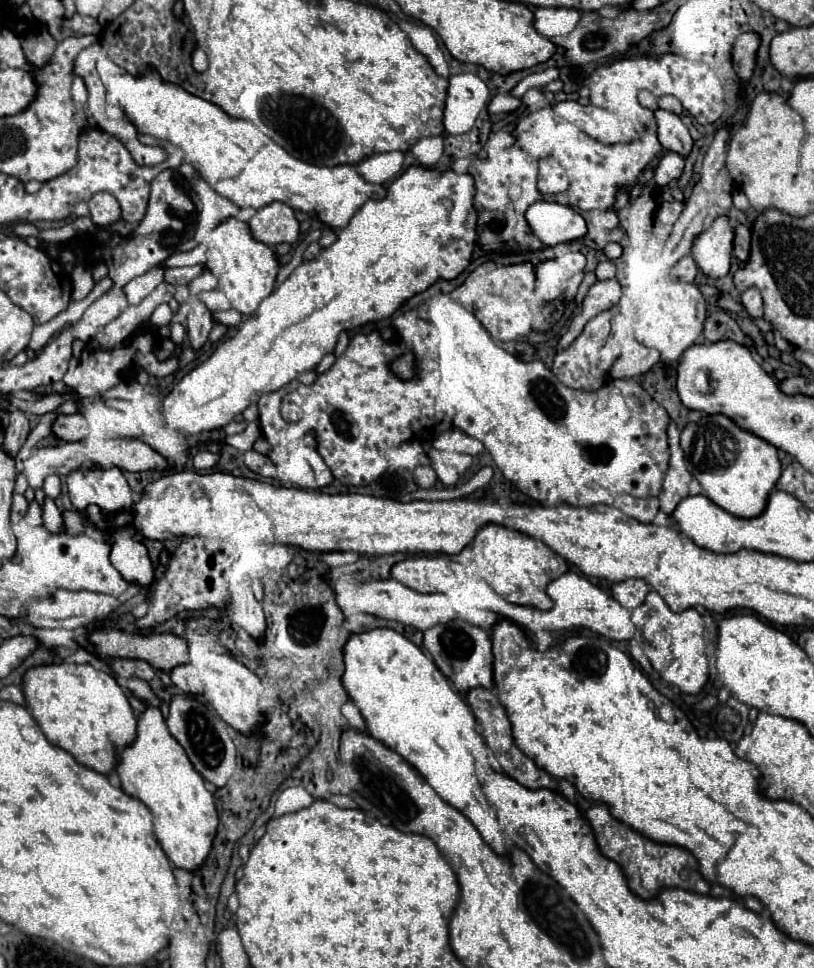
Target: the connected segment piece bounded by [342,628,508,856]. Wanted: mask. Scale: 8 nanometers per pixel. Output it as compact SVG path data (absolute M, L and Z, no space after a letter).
M376 628L370 632L362 632L350 638L346 644L346 672L342 676L344 688L350 694L350 700L360 708L368 734L380 740L390 750L398 752L406 762L410 762L426 782L438 792L438 796L460 810L480 832L484 842L496 854L508 854L506 836L498 824L496 810L490 806L484 796L484 788L476 776L476 764L490 766L484 746L484 736L478 728L476 716L466 700L452 688L452 684L444 678L444 674L436 668L436 664L408 638L390 628Z

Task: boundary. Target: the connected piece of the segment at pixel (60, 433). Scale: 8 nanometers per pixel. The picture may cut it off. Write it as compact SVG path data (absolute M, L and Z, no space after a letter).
M58 414L52 424L52 434L64 442L80 442L88 436L84 430L84 416L82 414Z

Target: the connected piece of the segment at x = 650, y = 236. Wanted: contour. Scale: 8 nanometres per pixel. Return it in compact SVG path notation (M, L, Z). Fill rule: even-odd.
M640 196L630 202L626 208L618 210L620 226L629 238L629 250L624 250L620 258L612 260L616 266L616 279L621 287L619 302L608 310L616 310L616 318L612 322L612 334L620 342L620 356L626 352L626 346L632 342L632 352L636 352L638 344L648 348L656 348L660 352L660 362L670 366L676 362L686 348L698 342L698 336L704 330L706 320L706 304L696 284L680 284L676 280L668 280L668 284L659 284L660 275L666 276L672 270L664 270L662 248L666 238L672 232L674 222L682 212L680 202L664 202L648 196ZM632 220L632 226L630 226ZM630 306L636 308L636 322L630 318Z

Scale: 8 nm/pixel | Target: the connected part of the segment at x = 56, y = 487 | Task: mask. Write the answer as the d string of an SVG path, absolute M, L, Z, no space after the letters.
M48 476L46 482L44 482L44 486L42 486L42 490L46 492L48 498L56 500L58 494L60 494L60 478L58 476Z

